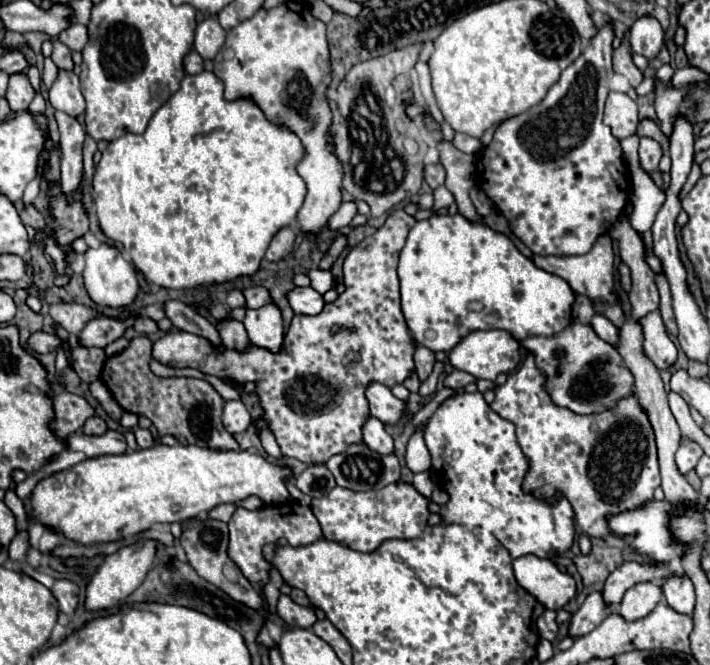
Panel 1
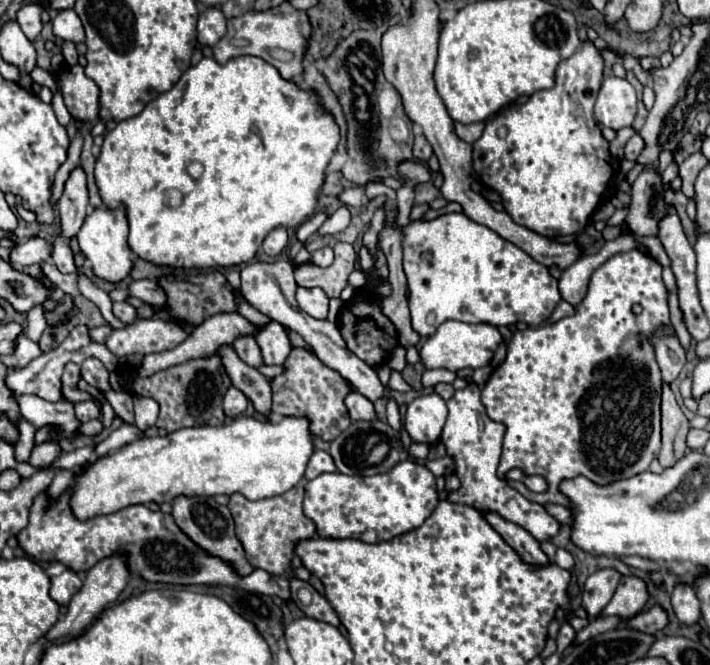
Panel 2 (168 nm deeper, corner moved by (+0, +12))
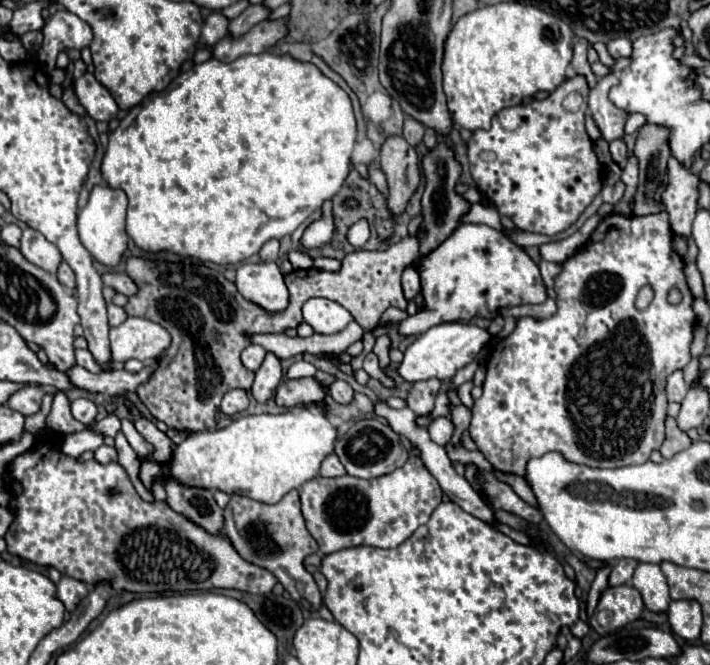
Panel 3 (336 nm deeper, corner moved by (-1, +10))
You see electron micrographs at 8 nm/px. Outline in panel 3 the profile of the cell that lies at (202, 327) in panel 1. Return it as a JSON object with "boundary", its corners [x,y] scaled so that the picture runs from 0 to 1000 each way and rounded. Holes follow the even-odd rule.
{"boundary":[[[151,409],[142,415],[148,430],[156,430],[162,439],[176,442],[176,445],[187,445],[193,439],[190,424],[176,412],[176,409]]]}

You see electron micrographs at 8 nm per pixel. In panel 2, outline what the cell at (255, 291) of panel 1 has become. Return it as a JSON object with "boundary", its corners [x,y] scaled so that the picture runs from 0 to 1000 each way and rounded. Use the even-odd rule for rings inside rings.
{"boundary":[[[394,391],[394,394],[355,394],[346,397],[338,409],[341,415],[341,445],[369,472],[380,475],[383,481],[392,481],[397,490],[417,496],[434,517],[437,523],[445,529],[445,535],[462,547],[465,553],[470,553],[473,559],[479,559],[501,589],[507,589],[510,595],[515,595],[521,605],[530,605],[532,598],[541,595],[541,580],[530,562],[530,556],[524,550],[518,550],[513,541],[507,541],[499,529],[493,529],[487,523],[487,514],[479,505],[479,493],[473,484],[465,481],[445,481],[439,475],[434,475],[428,466],[420,463],[414,439],[417,439],[417,421],[414,421],[414,397],[408,397],[406,391]]]}

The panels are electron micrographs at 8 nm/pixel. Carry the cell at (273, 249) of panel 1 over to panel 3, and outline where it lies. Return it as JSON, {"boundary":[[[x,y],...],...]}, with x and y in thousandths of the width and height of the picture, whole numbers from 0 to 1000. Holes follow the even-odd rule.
{"boundary":[[[379,361],[376,367],[370,367],[370,373],[365,376],[365,388],[368,394],[387,394],[393,382],[393,364],[390,361]]]}

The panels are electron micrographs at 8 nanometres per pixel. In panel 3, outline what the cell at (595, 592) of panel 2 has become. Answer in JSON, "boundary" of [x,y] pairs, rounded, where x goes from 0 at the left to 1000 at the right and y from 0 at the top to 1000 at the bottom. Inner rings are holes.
{"boundary":[[[877,839],[877,842],[869,842],[861,863],[858,863],[858,878],[861,881],[875,881],[875,878],[886,878],[889,866],[892,866],[892,857],[900,845],[897,842],[889,842],[889,839]]]}

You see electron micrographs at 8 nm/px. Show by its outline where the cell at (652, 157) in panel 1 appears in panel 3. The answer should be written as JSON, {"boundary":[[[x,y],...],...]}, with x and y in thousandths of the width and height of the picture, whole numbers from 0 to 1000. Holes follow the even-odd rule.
{"boundary":[[[863,211],[858,217],[858,229],[861,229],[861,238],[869,244],[869,247],[880,247],[880,238],[883,238],[883,223],[880,223],[880,214],[877,211]]]}

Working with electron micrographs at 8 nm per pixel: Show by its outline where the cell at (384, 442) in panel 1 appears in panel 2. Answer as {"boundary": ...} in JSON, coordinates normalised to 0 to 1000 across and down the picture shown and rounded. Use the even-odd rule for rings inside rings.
{"boundary":[[[493,589],[485,605],[487,605],[487,614],[490,614],[496,632],[532,632],[527,608],[518,598],[513,598],[510,592]]]}

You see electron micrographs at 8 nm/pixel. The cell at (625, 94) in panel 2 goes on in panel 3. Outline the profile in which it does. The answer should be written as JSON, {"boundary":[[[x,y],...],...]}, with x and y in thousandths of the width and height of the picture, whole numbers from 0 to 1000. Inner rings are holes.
{"boundary":[[[855,111],[841,123],[841,129],[830,138],[830,147],[827,147],[835,180],[855,214],[877,208],[877,189],[883,180],[880,171],[875,171],[875,165],[869,165],[869,159],[863,159],[863,153],[858,153],[858,144],[855,144],[861,129],[866,126],[869,126],[869,114]]]}

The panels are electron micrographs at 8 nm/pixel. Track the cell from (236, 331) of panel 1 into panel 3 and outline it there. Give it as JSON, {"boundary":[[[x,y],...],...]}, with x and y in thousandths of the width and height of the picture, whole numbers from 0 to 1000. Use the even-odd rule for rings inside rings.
{"boundary":[[[354,517],[354,520],[348,520],[342,529],[339,529],[339,544],[342,544],[342,550],[345,553],[351,553],[351,556],[362,556],[368,547],[370,547],[370,541],[373,541],[373,523],[370,520],[362,520],[362,517]]]}

